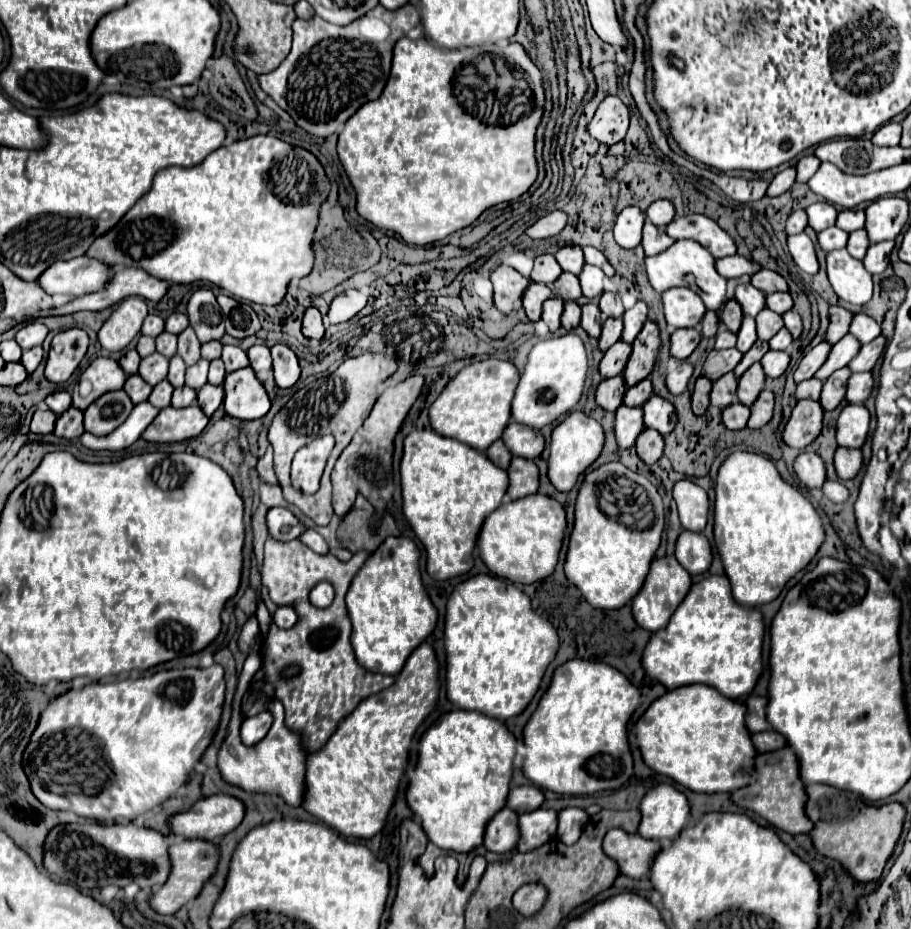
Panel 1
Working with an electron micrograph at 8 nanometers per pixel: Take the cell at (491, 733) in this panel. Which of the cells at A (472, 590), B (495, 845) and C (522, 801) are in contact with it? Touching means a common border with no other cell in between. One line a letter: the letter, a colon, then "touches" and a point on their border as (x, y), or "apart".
A: touches (482, 714)
B: touches (489, 821)
C: touches (508, 796)

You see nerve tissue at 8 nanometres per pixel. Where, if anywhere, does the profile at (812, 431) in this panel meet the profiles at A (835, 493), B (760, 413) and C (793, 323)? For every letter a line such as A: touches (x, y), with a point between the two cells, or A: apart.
A: apart
B: apart
C: apart

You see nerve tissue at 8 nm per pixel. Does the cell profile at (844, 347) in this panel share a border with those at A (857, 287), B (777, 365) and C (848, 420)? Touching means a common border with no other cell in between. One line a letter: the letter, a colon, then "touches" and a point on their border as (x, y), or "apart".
A: apart
B: apart
C: apart

